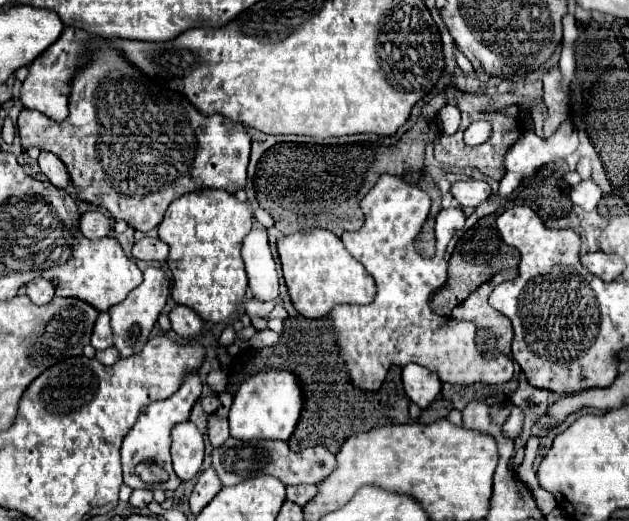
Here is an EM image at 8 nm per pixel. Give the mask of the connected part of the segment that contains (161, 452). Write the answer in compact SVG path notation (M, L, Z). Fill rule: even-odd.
M187 373L181 387L165 401L159 401L159 403L151 403L147 405L135 427L127 433L127 437L123 439L123 445L121 445L121 461L123 461L123 481L125 485L133 487L133 489L163 489L163 491L169 491L169 489L177 489L179 487L179 479L173 471L172 459L170 453L171 446L171 429L177 425L177 423L183 423L183 421L189 421L189 415L191 415L191 409L193 409L193 403L199 399L201 395L201 379L197 373ZM143 459L153 459L157 461L161 467L163 467L167 473L169 473L169 479L164 483L143 483L137 475L135 475L135 465Z

